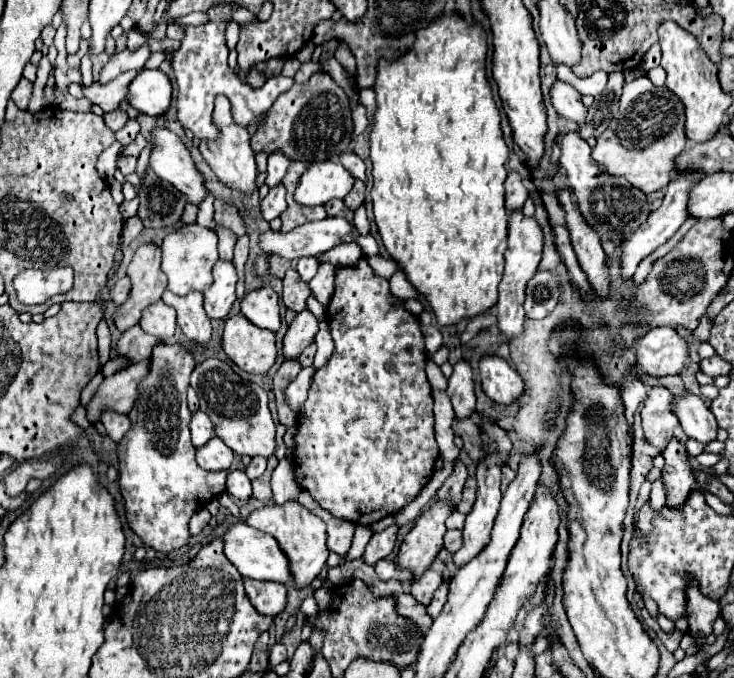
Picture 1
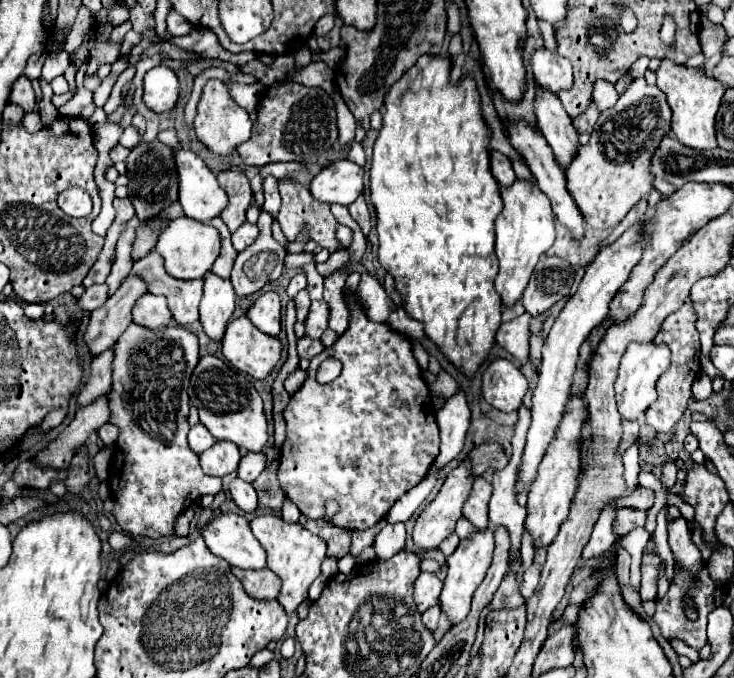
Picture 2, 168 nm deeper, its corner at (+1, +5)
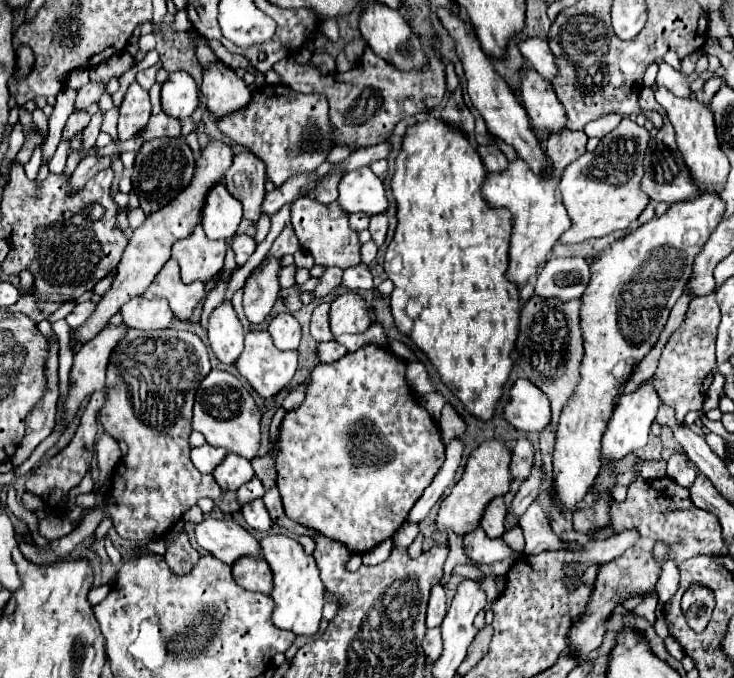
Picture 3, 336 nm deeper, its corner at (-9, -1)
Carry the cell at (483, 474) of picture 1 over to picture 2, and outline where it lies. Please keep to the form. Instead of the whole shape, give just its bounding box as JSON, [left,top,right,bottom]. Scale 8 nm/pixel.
[439,528,493,624]

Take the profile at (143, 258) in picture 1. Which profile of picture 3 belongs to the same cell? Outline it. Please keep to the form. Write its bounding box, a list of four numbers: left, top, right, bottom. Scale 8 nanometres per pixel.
[65,326,129,424]

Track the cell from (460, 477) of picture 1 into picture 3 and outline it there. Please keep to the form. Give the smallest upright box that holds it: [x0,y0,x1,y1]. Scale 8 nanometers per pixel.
[509,438,533,480]

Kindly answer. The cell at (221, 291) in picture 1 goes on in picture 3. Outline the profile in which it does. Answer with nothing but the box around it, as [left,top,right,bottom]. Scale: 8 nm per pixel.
[209,300,243,364]

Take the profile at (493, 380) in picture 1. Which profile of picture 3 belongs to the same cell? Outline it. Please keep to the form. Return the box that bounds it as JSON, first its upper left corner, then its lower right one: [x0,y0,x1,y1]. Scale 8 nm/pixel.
[503,378,551,432]

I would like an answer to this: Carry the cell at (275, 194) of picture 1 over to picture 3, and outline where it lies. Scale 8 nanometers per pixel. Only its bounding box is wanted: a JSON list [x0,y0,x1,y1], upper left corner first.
[243,256,281,324]

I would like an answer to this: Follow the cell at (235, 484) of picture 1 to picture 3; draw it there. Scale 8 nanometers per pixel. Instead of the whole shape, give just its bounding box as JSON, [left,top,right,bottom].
[241,500,271,532]

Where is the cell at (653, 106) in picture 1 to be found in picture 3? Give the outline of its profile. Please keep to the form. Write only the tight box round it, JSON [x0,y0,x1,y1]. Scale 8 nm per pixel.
[559,118,649,244]

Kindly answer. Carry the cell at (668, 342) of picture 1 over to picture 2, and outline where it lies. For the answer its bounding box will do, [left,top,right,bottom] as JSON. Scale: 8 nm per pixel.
[615,344,671,420]

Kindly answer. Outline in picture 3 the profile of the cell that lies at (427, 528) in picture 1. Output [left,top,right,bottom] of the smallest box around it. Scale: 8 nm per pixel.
[435,440,511,534]

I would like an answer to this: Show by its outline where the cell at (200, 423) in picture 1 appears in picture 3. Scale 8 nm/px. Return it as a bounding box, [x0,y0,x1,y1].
[191,444,227,474]

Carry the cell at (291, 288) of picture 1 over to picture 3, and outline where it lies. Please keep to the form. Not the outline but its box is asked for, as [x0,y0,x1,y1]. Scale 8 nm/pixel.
[311,302,333,342]

